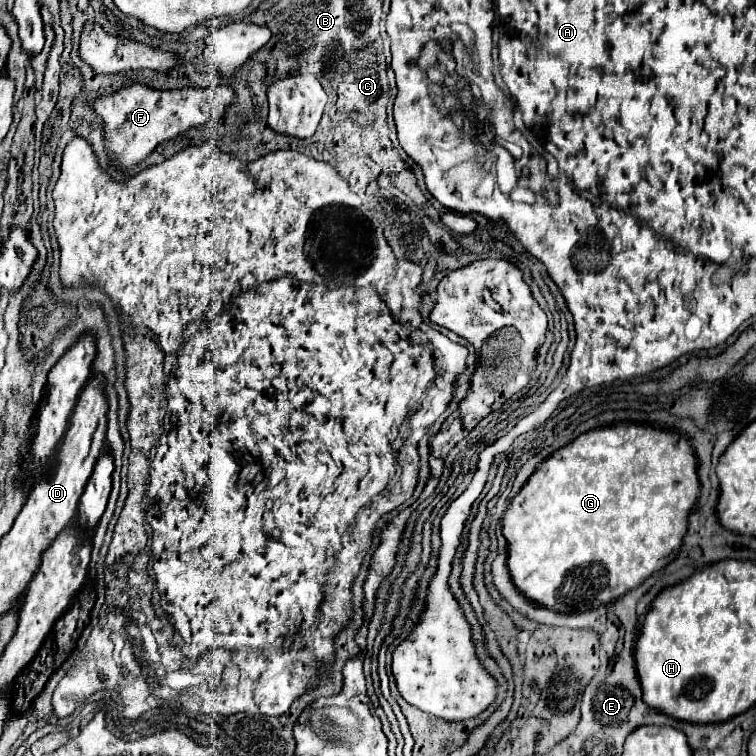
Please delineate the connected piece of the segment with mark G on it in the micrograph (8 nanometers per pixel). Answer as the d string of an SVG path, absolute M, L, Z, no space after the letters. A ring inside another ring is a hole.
M608 425L600 429L592 429L572 443L564 445L556 453L552 453L548 459L544 459L534 475L526 481L526 485L520 489L520 493L512 499L508 509L502 515L502 535L508 541L508 571L510 579L516 585L516 589L532 603L540 607L548 607L556 613L582 613L596 609L598 605L606 605L624 593L638 587L644 579L648 579L654 571L660 571L664 565L668 565L682 545L682 539L686 535L686 515L694 507L700 493L700 481L696 473L696 457L694 451L686 439L686 435L678 431L658 429L650 425Z

